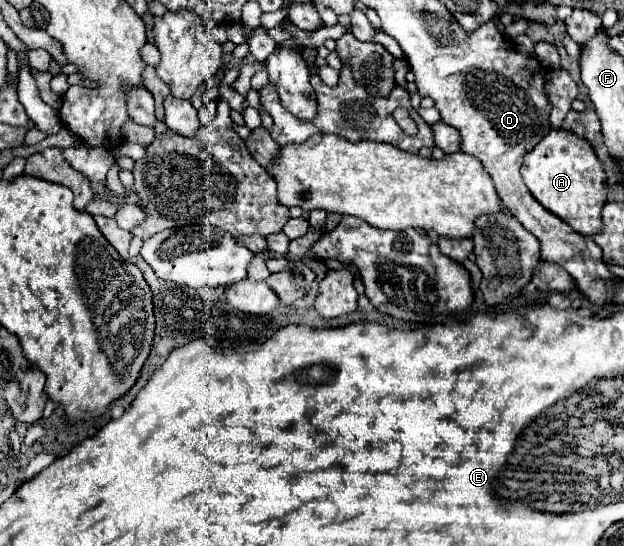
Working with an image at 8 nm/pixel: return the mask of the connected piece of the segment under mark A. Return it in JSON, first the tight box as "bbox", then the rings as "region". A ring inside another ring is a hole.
{"bbox":[521,130,607,236],"region":[[[551,130],[527,156],[521,176],[531,194],[555,216],[573,226],[583,236],[601,232],[601,208],[607,202],[607,176],[593,146],[569,130]]]}

